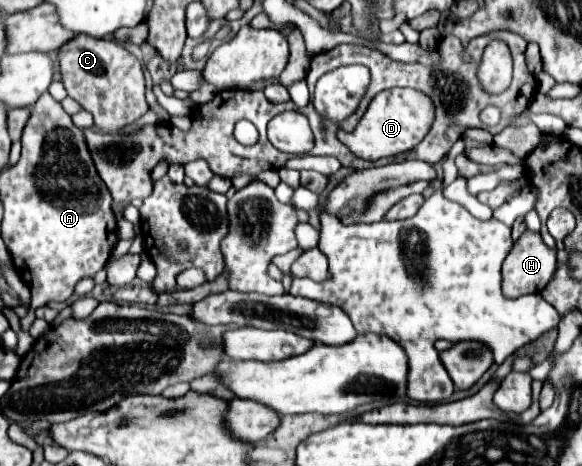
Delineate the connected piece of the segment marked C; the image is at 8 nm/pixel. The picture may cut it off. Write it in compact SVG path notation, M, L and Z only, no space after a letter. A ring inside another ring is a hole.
M86 34L76 36L76 40L70 40L60 50L60 70L68 96L88 110L94 116L96 128L104 132L116 132L124 128L124 124L130 124L148 112L148 104L144 100L146 82L142 64L114 40L98 40Z

